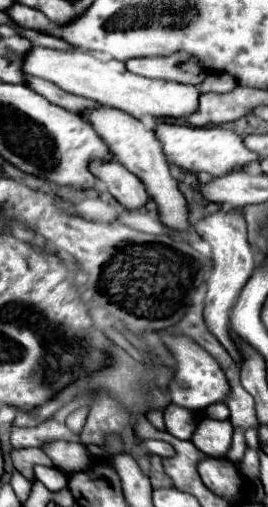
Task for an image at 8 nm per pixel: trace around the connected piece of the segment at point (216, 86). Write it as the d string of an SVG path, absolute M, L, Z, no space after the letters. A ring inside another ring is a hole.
M210 73L210 75L198 85L198 91L200 91L200 93L208 93L208 91L226 93L226 91L232 91L234 87L236 87L236 79L234 79L234 77Z

